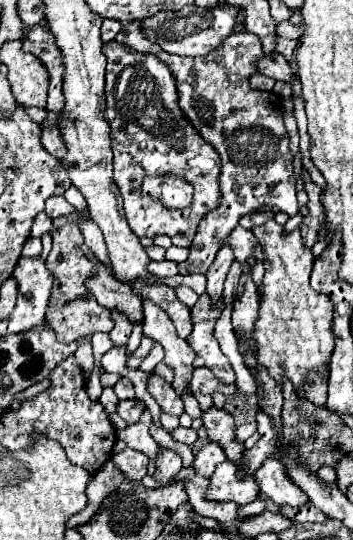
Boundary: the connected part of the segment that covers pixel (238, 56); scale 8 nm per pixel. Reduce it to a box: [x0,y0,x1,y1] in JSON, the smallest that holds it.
[116,22,298,276]

